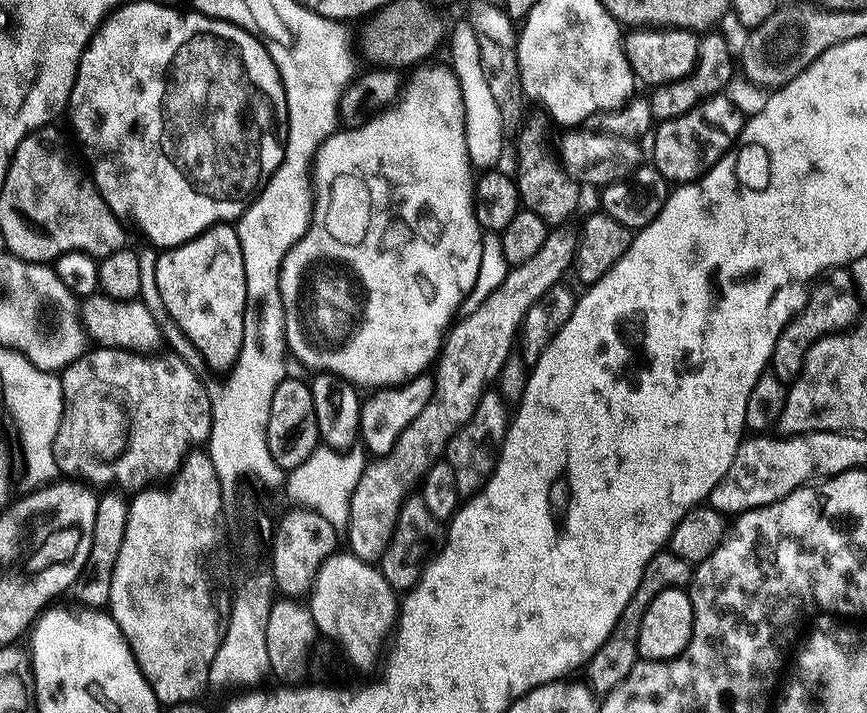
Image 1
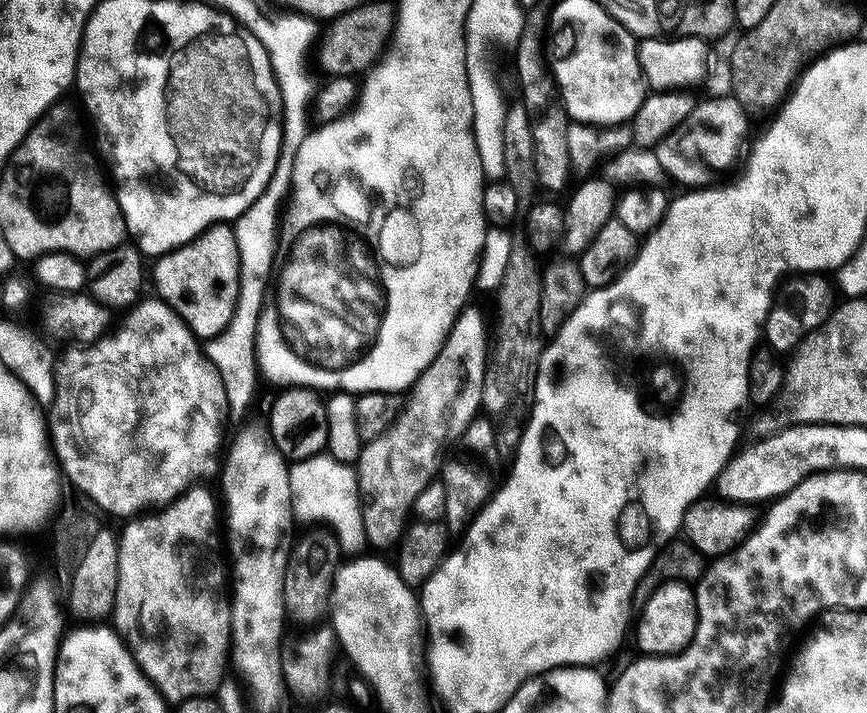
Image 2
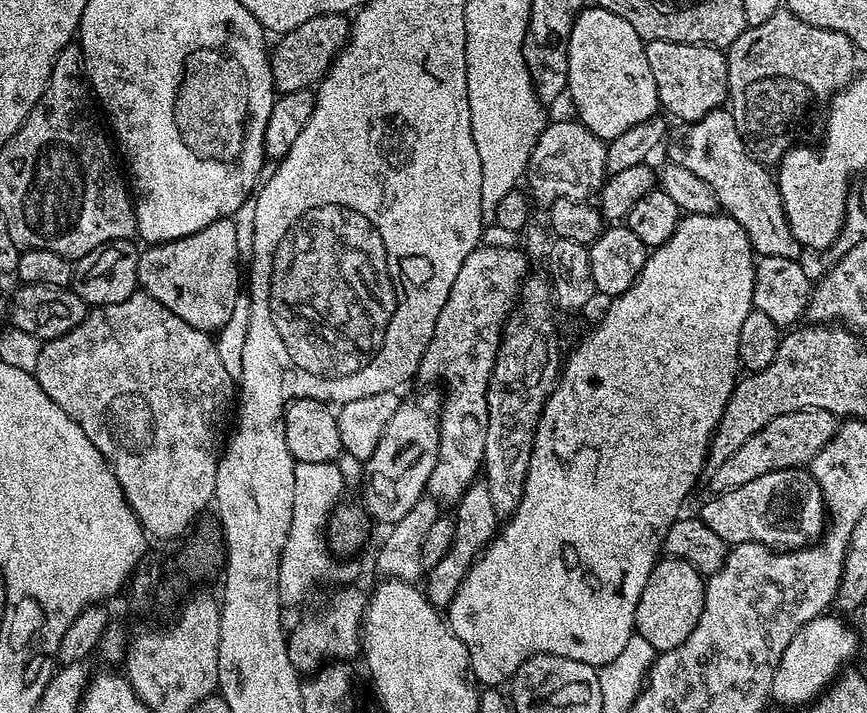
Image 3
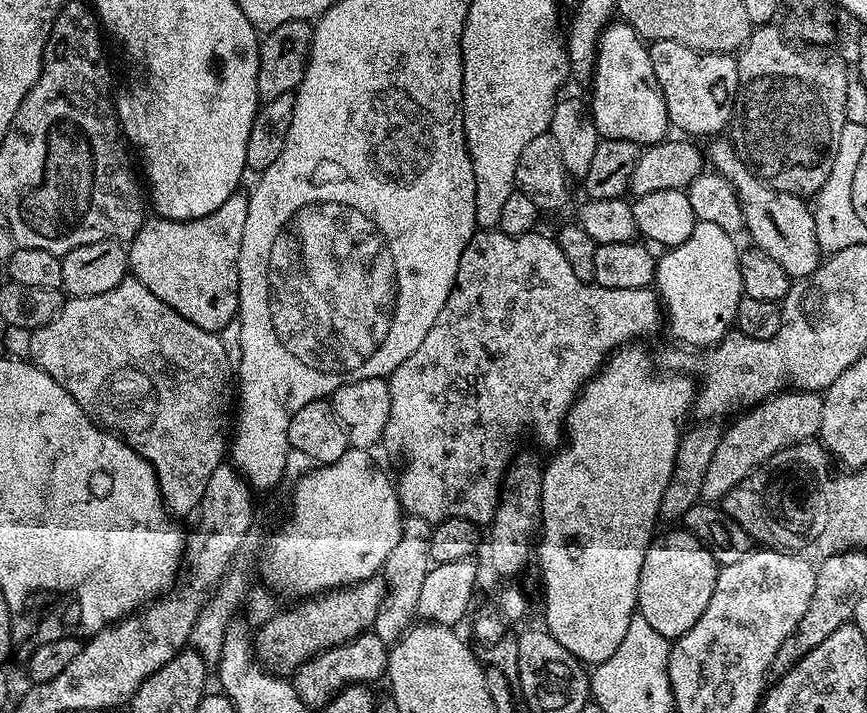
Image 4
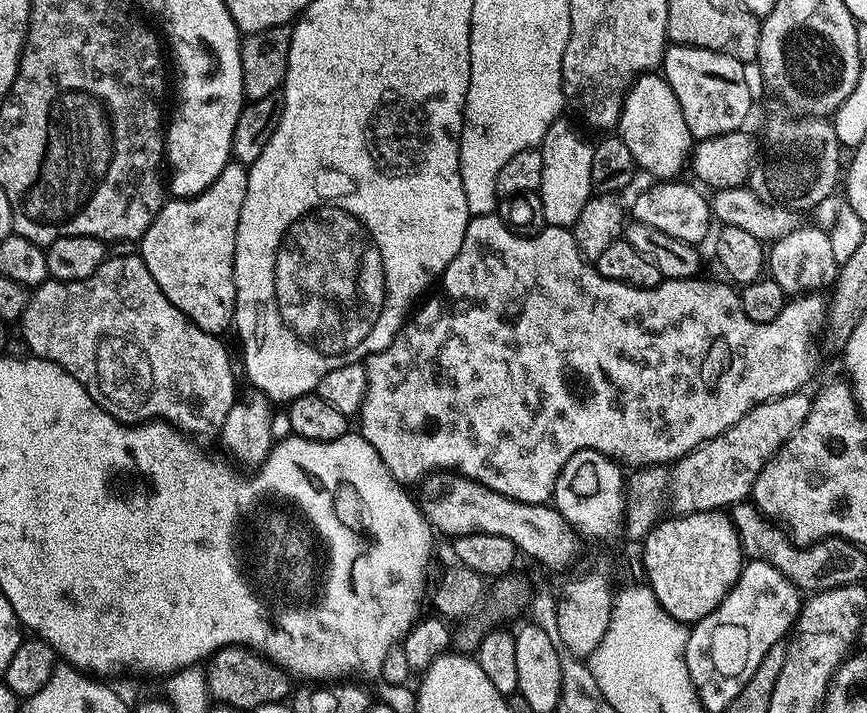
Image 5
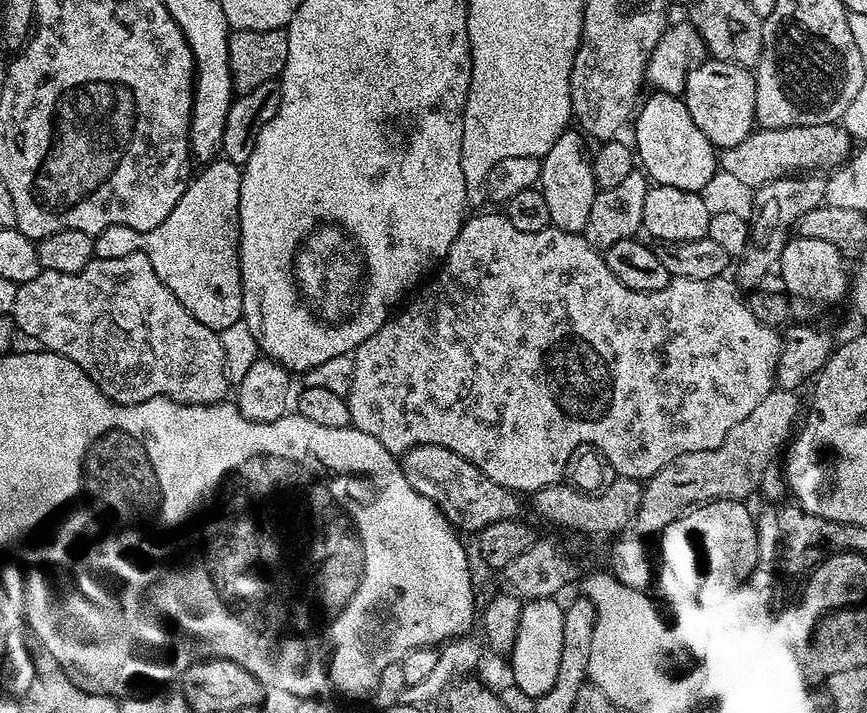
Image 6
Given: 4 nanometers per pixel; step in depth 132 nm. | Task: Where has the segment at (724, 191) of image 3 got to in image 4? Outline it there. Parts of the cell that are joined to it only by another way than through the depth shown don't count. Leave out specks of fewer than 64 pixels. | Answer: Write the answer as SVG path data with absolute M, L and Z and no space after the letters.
M712 138L707 144L707 163L736 188L740 199L740 212L744 216L744 227L747 235L752 235L751 243L766 250L770 258L775 258L778 266L782 266L788 276L809 276L822 259L818 238L815 236L813 209L809 201L794 194L779 192L762 183L738 155L738 149L731 139Z

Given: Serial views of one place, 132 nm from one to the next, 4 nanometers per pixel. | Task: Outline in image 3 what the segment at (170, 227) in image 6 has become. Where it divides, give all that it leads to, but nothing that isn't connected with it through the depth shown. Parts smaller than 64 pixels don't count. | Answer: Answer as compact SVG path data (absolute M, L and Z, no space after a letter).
M221 218L189 236L145 247L141 251L138 262L138 284L148 295L153 296L158 302L162 302L162 306L166 306L171 312L178 314L178 318L182 318L182 322L212 334L224 328L226 322L230 322L230 314L234 314L234 306L237 300L241 299L242 268L240 272L240 260L242 260L242 253L238 250L235 219Z

